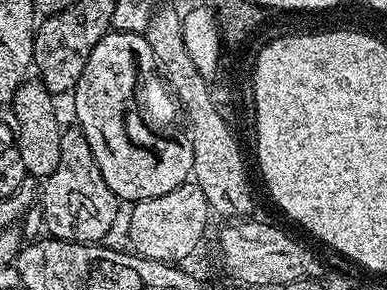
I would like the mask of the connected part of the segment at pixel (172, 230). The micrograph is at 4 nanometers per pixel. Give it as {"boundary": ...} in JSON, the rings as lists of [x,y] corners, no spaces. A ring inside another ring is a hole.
{"boundary":[[[182,183],[173,193],[138,200],[131,211],[131,243],[134,254],[172,265],[182,264],[199,247],[207,231],[209,208],[205,193],[194,183]]]}

